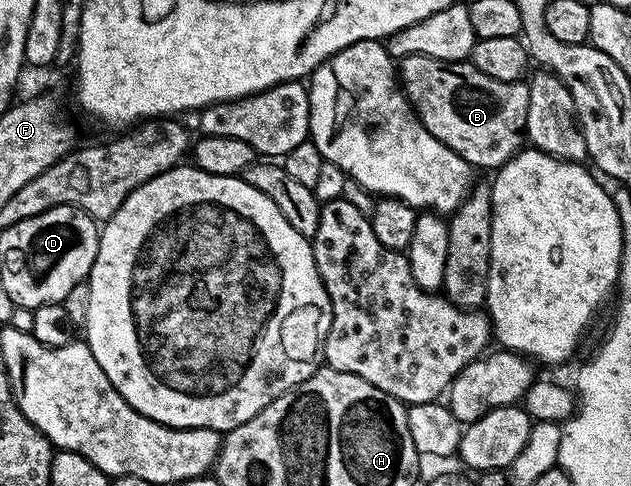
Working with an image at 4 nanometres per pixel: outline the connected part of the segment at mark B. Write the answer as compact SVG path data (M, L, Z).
M419 56L400 58L399 80L423 127L427 127L427 131L431 131L439 143L451 147L451 151L458 153L469 165L478 170L496 171L521 152L526 140L529 102L529 87L524 80L503 83L499 79L491 79L491 75L483 75L483 71L479 71L468 60L440 61Z

